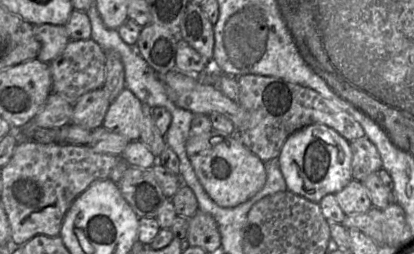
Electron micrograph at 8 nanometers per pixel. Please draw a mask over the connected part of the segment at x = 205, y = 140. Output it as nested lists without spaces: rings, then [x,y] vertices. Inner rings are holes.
[[[212,130],[206,134],[189,136],[186,152],[202,187],[221,207],[231,208],[246,202],[265,184],[265,162],[247,149],[236,135]]]

